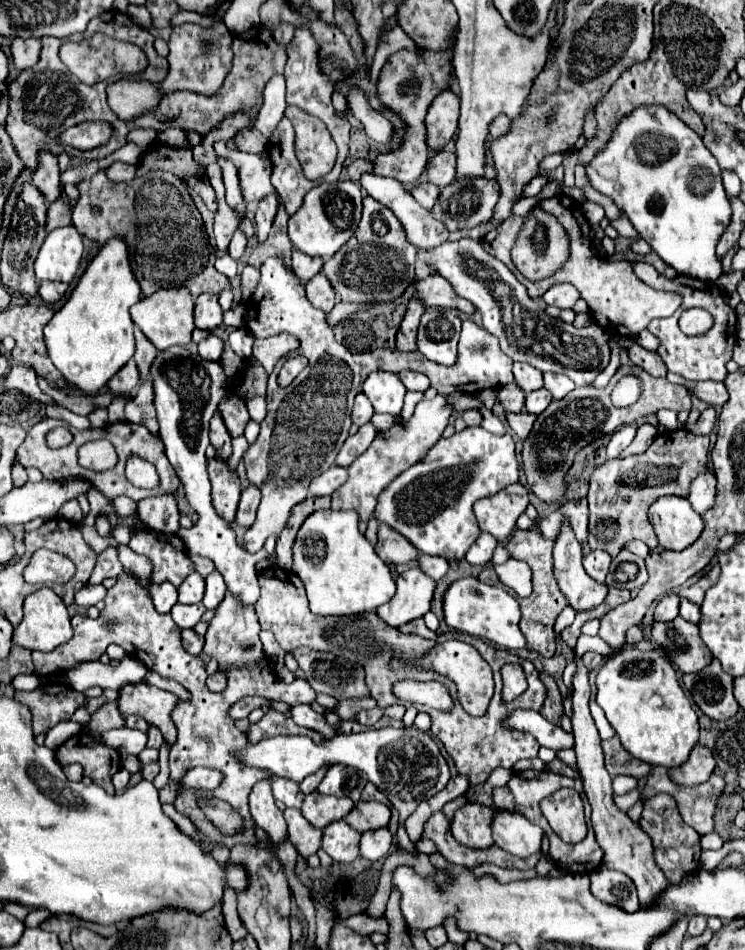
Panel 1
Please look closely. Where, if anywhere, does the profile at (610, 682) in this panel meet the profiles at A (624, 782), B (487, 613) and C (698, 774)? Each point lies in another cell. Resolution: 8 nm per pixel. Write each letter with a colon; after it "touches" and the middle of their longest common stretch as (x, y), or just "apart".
A: apart
B: apart
C: touches (686, 759)

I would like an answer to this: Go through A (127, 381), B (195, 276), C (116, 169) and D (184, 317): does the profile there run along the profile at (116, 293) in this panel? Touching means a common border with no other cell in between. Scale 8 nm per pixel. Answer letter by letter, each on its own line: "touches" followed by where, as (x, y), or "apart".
A: touches (118, 371)
B: touches (128, 260)
C: apart
D: touches (130, 313)

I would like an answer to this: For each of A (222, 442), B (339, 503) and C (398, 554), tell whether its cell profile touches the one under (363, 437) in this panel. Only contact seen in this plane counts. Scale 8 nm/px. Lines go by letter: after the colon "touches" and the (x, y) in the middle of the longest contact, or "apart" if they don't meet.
A: apart
B: touches (363, 452)
C: apart

